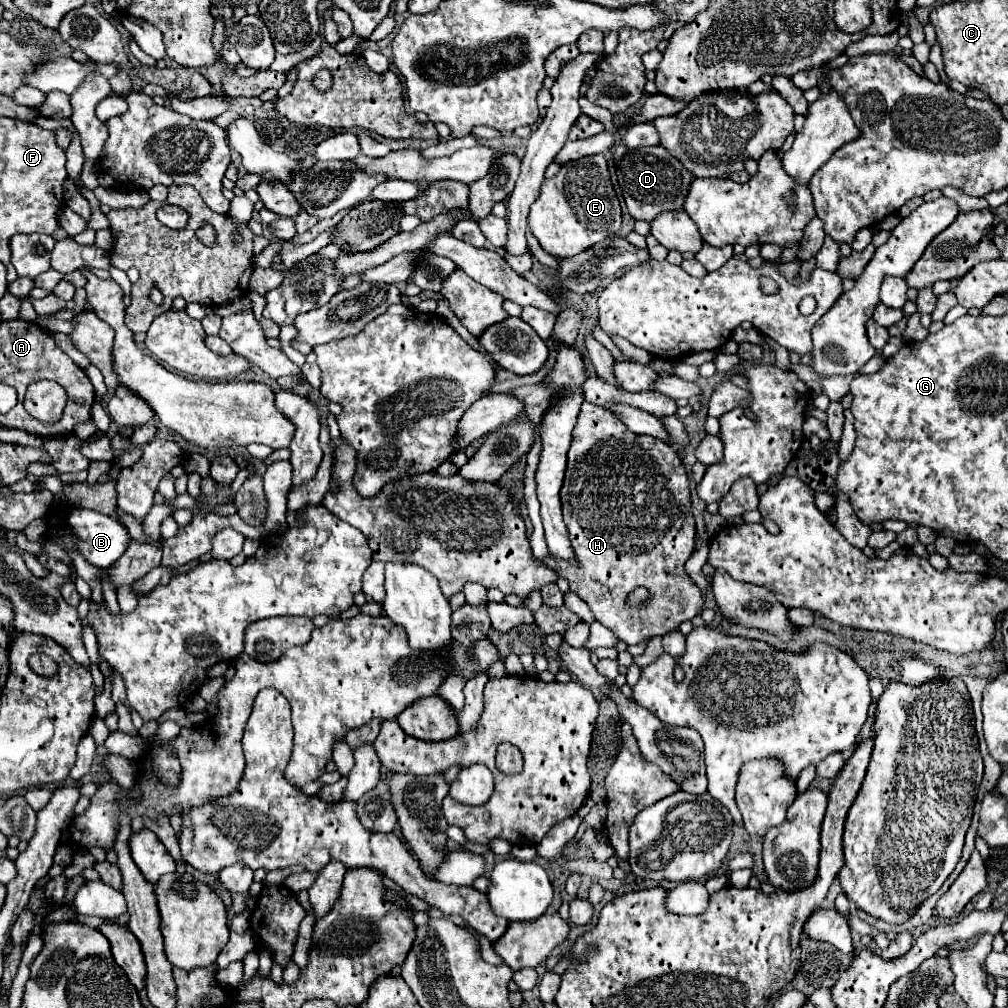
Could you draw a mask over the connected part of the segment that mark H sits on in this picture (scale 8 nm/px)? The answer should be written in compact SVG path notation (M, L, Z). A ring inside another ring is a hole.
M584 403L574 427L560 499L574 561L562 561L548 555L540 563L564 577L570 589L590 607L594 619L608 627L620 641L638 645L650 637L676 631L682 621L690 621L702 611L704 593L684 571L684 563L696 545L694 517L690 513L690 485L682 457L674 453L666 441L630 433L608 409ZM638 587L648 589L650 597L628 605L630 593Z

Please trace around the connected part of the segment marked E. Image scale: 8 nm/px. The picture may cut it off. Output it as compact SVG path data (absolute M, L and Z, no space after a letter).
M590 155L562 165L560 173L546 179L538 199L530 205L528 227L544 251L562 259L582 253L598 241L620 231L620 201L614 193L608 161L604 155Z

